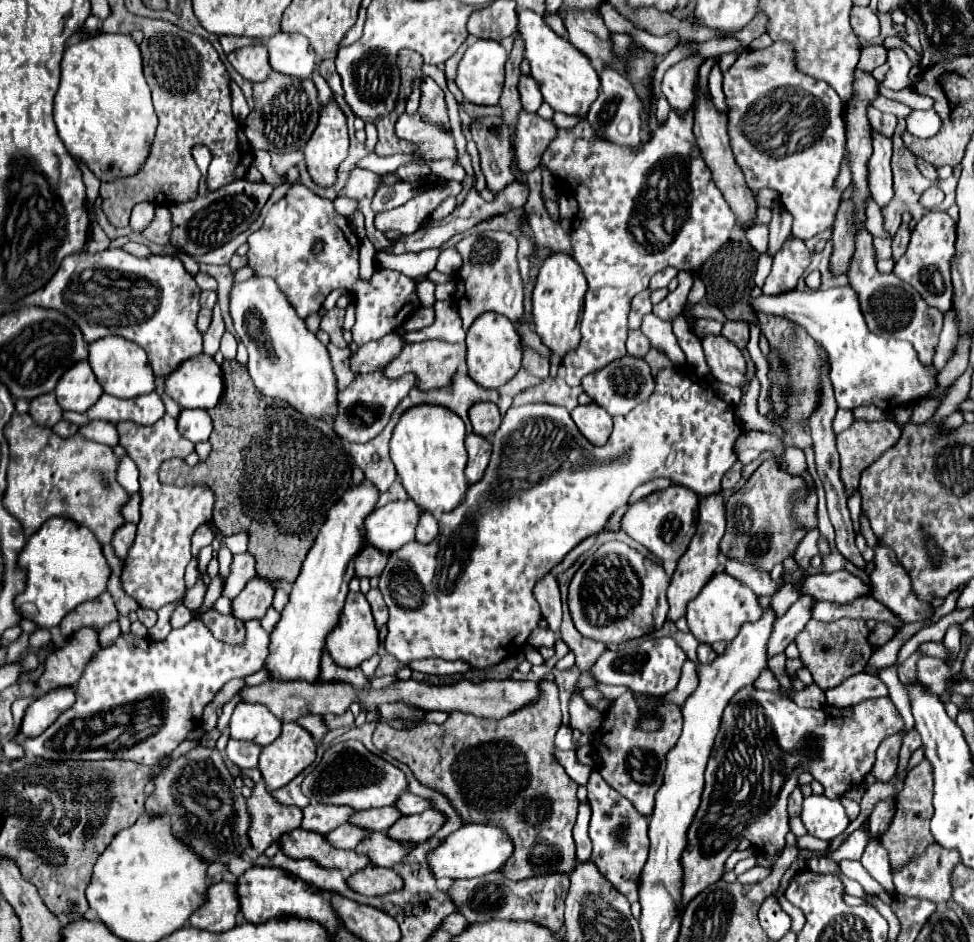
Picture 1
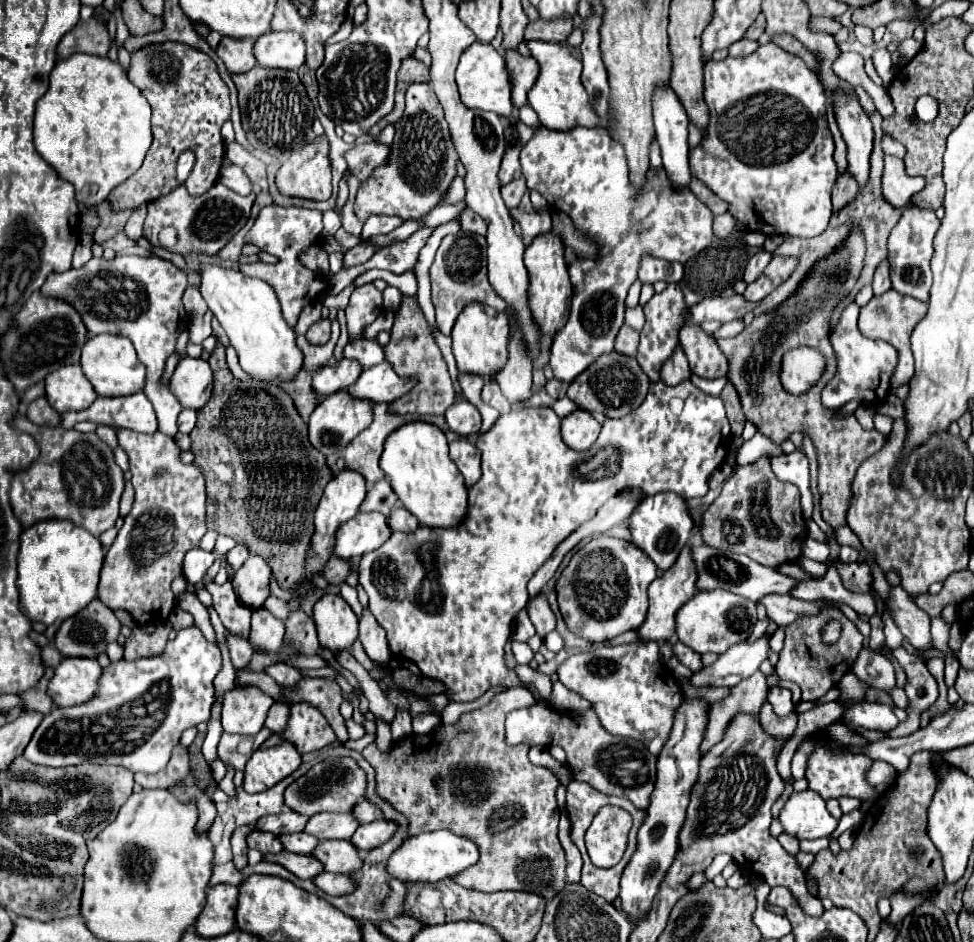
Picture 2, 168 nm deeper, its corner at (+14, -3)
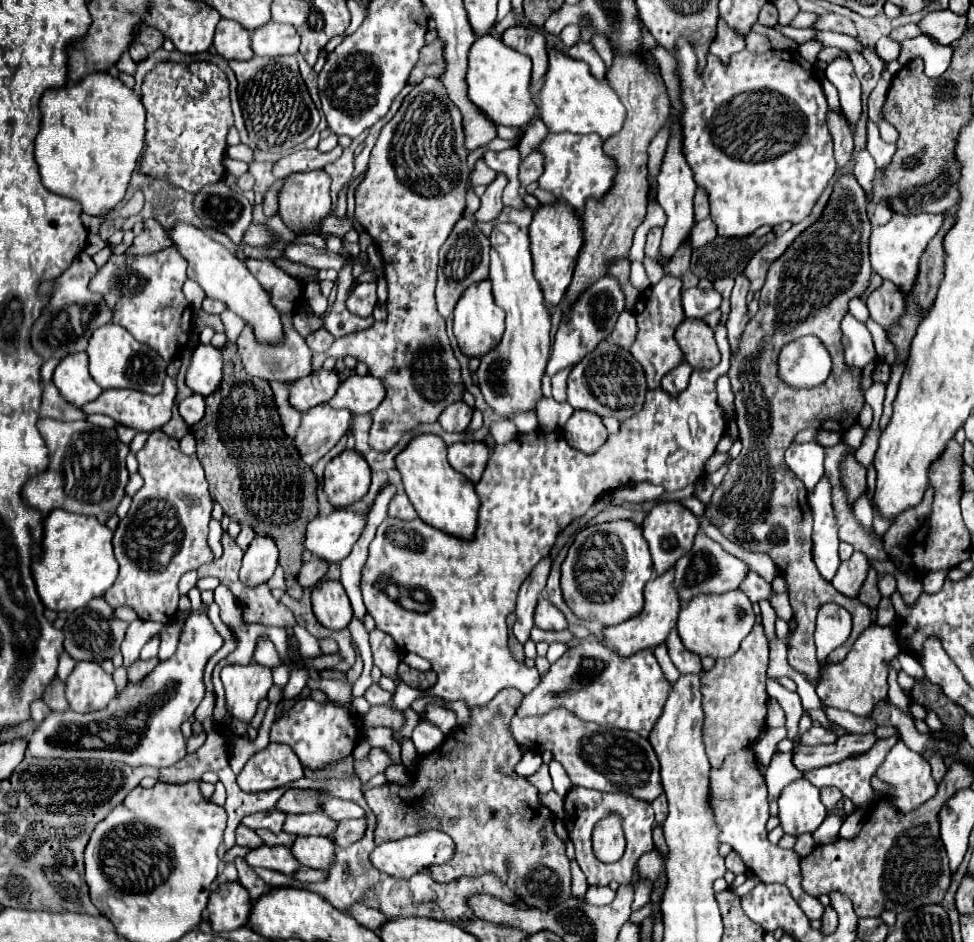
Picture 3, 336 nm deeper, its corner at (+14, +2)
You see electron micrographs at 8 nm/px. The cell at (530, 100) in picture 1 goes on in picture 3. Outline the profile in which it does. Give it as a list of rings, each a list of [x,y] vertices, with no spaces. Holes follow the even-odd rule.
[[[513,26],[503,32],[501,36],[503,44],[527,54],[533,60],[533,72],[531,72],[531,88],[539,86],[543,82],[543,76],[547,72],[547,50],[545,50],[545,38],[543,34],[535,32],[533,28]],[[545,50],[545,52],[543,52]]]

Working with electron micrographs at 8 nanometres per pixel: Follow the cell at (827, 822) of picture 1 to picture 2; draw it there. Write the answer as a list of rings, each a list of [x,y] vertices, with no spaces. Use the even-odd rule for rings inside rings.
[[[805,789],[801,793],[793,793],[779,815],[783,831],[797,839],[819,839],[829,837],[837,829],[837,819],[825,807],[825,801]]]

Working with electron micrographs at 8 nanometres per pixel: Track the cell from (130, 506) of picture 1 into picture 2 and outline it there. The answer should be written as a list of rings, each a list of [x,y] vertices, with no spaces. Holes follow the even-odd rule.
[[[127,481],[125,483],[125,491],[121,495],[121,517],[127,517],[133,505],[133,485]]]

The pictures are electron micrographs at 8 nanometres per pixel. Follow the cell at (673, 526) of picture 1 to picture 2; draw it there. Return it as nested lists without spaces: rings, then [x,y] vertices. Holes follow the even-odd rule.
[[[661,493],[661,495],[645,497],[645,501],[629,517],[629,529],[633,535],[631,541],[639,549],[643,549],[653,559],[653,563],[663,571],[669,569],[677,561],[681,549],[687,545],[687,541],[691,537],[693,527],[695,527],[695,523],[691,519],[691,513],[687,509],[685,501],[681,497],[677,497],[675,493]]]

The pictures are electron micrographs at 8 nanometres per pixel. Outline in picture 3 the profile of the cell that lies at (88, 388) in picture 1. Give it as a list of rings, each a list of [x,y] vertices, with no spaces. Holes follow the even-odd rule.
[[[77,352],[77,356],[67,356],[65,360],[61,360],[53,372],[53,384],[75,408],[93,402],[103,392],[87,372],[85,352]]]

